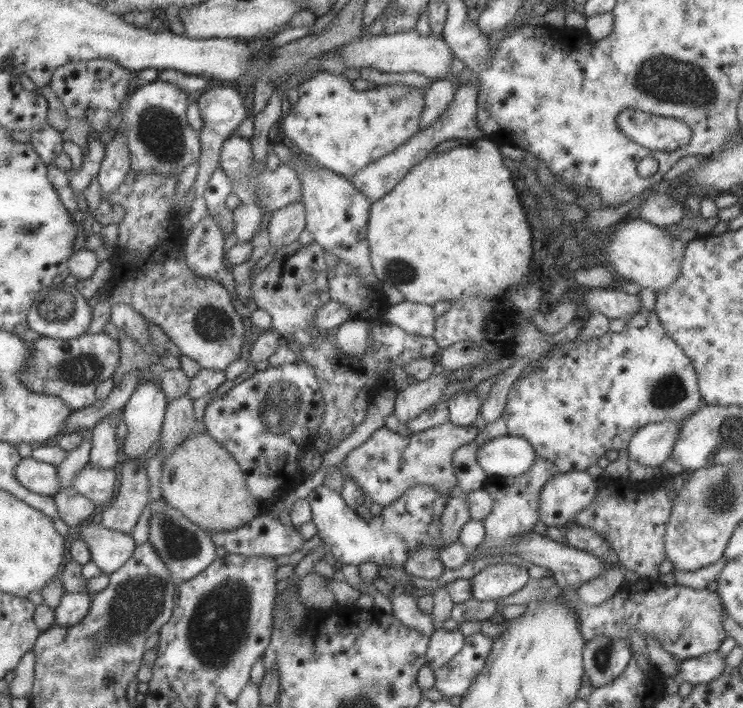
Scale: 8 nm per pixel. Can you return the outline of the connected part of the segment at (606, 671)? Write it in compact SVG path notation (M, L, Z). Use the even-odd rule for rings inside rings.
M596 636L585 643L582 650L582 667L590 685L605 686L605 683L617 679L632 654L630 645L622 638Z

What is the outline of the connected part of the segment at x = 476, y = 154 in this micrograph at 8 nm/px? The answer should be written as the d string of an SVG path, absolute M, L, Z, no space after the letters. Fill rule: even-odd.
M488 138L474 139L470 143L451 146L445 152L431 152L423 160L409 169L409 172L379 200L373 201L369 207L366 218L366 241L369 249L370 267L373 276L382 284L393 285L409 302L432 305L437 300L452 301L465 296L494 297L501 294L507 287L516 285L529 274L529 261L531 258L531 228L525 220L523 208L519 204L515 186L511 182L509 170L505 168L501 156L499 143Z

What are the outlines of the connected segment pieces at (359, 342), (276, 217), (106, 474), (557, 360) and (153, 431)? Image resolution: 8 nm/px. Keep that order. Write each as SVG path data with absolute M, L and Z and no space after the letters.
M349 319L343 322L333 336L333 344L343 354L361 356L365 352L368 343L368 321Z
M301 201L272 212L266 226L270 246L278 249L297 241L299 233L304 229L304 222L304 206Z
M85 464L72 480L73 490L88 498L95 506L110 502L115 494L115 472L109 468L99 470Z
M641 309L637 314L629 319L621 332L610 332L603 334L600 338L587 341L585 343L575 343L574 341L563 343L557 351L548 354L547 359L543 358L541 365L535 371L527 373L519 383L515 382L509 390L506 398L506 434L527 439L529 445L533 447L538 458L547 460L557 467L558 472L564 473L568 470L585 471L589 466L595 465L598 458L605 455L610 449L614 451L627 450L629 439L642 426L651 422L663 422L665 420L682 420L686 416L695 412L702 404L697 387L695 371L685 353L677 346L673 339L665 333L665 329L658 322L658 316L654 312Z
M151 381L137 385L121 412L121 419L127 428L127 435L122 440L123 446L120 448L123 460L145 460L154 451L160 435L166 404L165 393L161 391L161 385L157 382Z

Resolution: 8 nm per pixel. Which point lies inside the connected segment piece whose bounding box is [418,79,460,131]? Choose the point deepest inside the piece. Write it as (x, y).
(438, 95)

